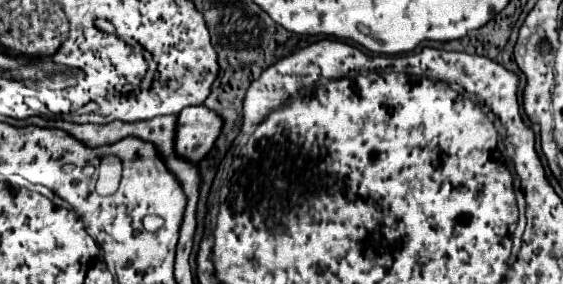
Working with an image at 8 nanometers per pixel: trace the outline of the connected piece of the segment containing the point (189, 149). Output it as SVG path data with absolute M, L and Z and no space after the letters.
M186 107L180 111L178 121L176 151L190 161L202 161L222 135L222 119L214 111L206 111L206 107Z

